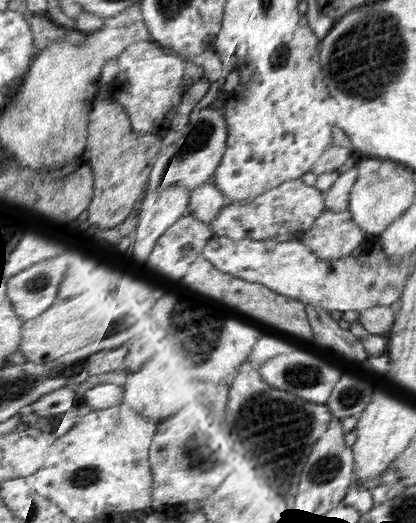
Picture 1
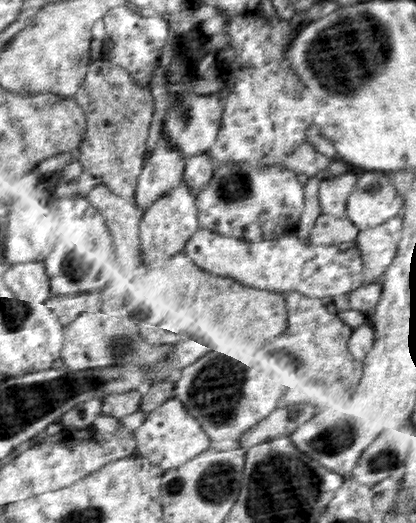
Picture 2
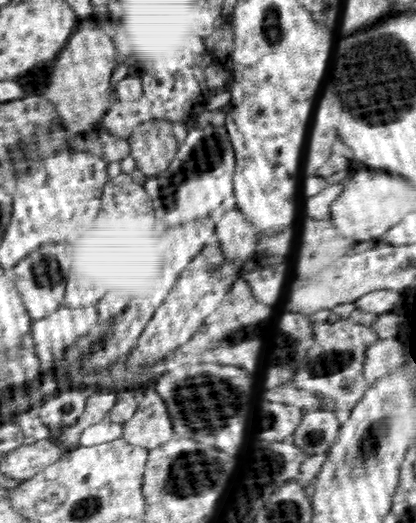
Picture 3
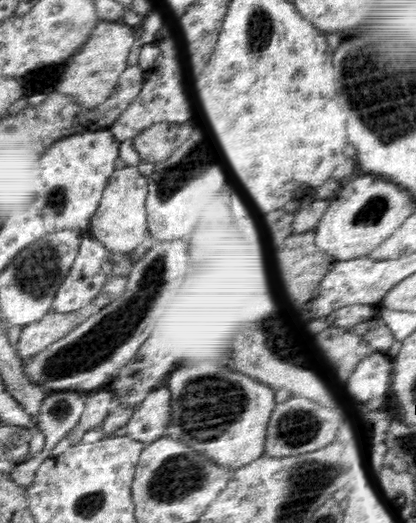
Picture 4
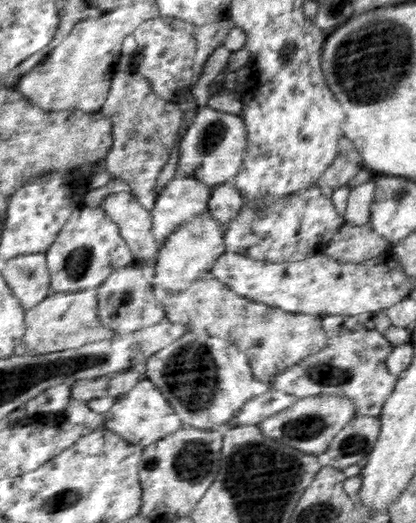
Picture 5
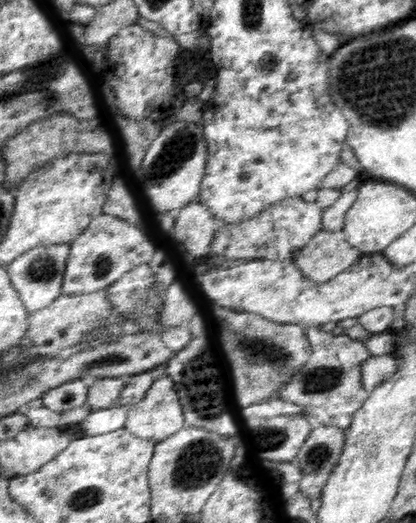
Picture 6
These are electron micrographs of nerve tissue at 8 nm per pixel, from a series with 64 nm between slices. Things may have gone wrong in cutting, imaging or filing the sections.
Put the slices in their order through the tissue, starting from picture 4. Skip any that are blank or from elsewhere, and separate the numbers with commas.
4, 3, 6, 1, 5, 2

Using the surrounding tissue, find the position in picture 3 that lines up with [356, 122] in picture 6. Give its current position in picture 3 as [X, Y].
[344, 115]

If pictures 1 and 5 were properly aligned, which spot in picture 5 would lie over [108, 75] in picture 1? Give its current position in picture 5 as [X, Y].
[125, 51]

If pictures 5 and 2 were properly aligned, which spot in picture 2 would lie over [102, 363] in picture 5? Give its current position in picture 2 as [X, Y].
[133, 380]

